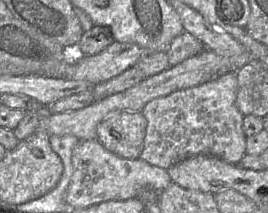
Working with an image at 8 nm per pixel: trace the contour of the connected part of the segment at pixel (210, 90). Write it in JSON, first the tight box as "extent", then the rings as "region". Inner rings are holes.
{"extent":[140,72,246,169],"region":[[[230,72],[197,86],[175,91],[148,102],[142,109],[147,119],[140,159],[163,169],[195,155],[218,157],[237,164],[246,154],[244,115],[236,106],[237,75]]]}

